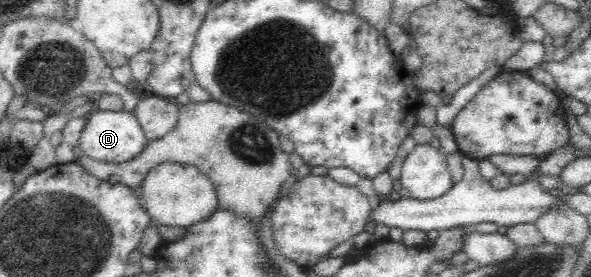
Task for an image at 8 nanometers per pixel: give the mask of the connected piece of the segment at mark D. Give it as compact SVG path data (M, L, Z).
M98 109L87 115L87 122L79 136L78 146L83 151L82 154L91 159L119 164L138 156L144 150L147 142L149 141L146 140L137 117L131 111L113 112L112 110Z

